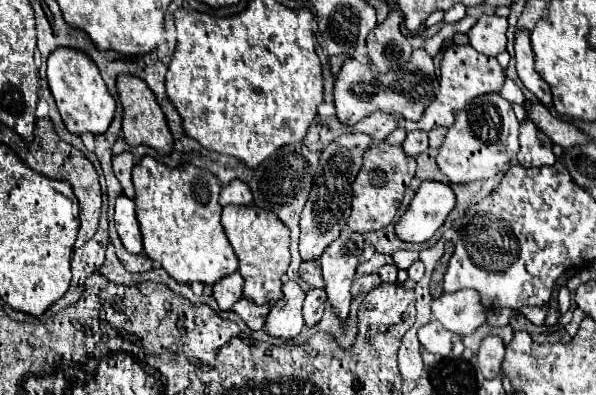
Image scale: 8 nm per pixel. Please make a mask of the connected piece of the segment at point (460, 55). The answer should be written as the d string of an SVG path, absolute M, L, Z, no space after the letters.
M458 44L448 46L444 50L442 62L440 62L440 90L438 90L434 102L428 106L428 110L424 110L424 114L418 122L404 120L406 130L420 129L424 132L430 132L436 126L446 126L448 128L454 122L454 114L458 110L462 110L468 100L472 100L480 94L500 92L500 88L504 84L504 78L506 78L504 68L498 64L496 58L476 52L470 44L468 46L458 46Z

